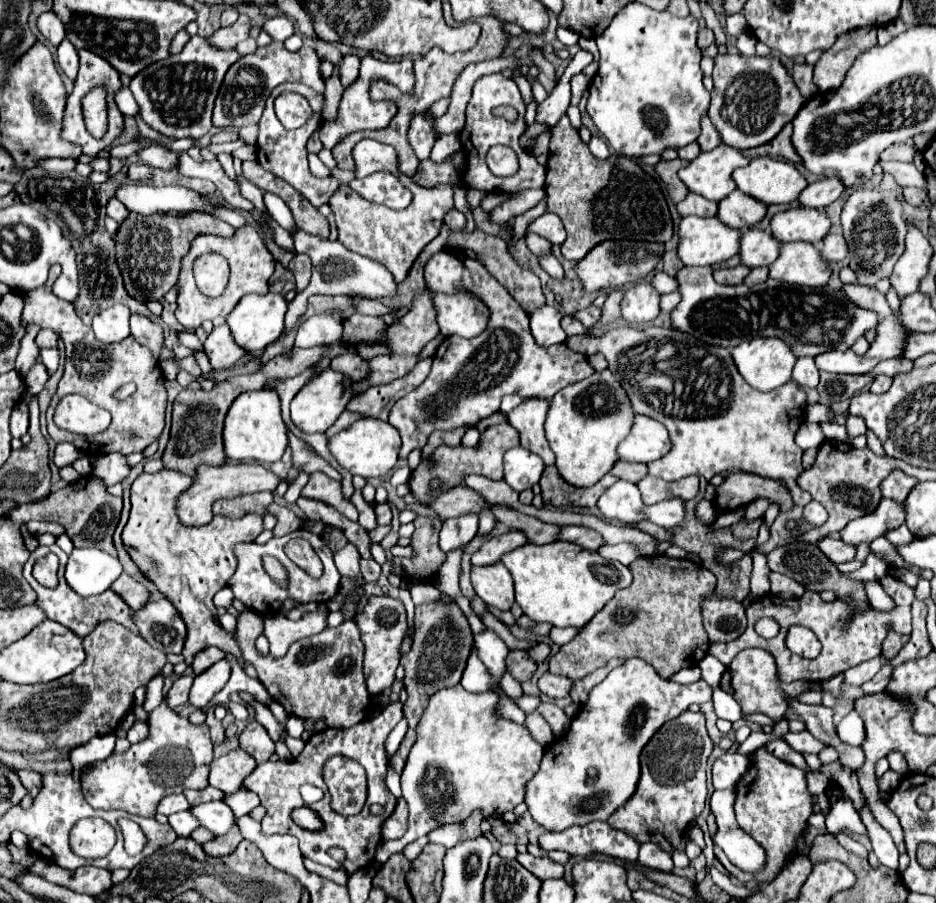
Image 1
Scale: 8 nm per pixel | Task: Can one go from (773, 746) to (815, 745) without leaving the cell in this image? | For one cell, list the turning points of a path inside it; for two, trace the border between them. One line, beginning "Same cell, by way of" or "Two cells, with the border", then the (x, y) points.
Two cells, with the border (781, 740), (785, 740), (785, 742), (787, 742), (789, 746), (792, 746), (795, 750), (797, 750), (797, 752), (803, 754)

